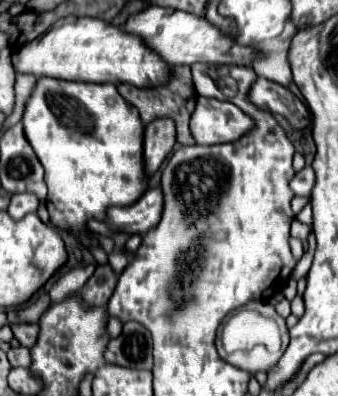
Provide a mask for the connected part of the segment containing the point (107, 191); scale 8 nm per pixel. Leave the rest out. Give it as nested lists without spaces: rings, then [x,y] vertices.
[[[40,78],[24,110],[24,132],[46,170],[50,222],[58,230],[72,232],[86,248],[98,240],[82,234],[90,218],[106,220],[110,206],[132,206],[148,188],[144,174],[144,124],[132,104],[116,90],[116,84],[66,82]]]

